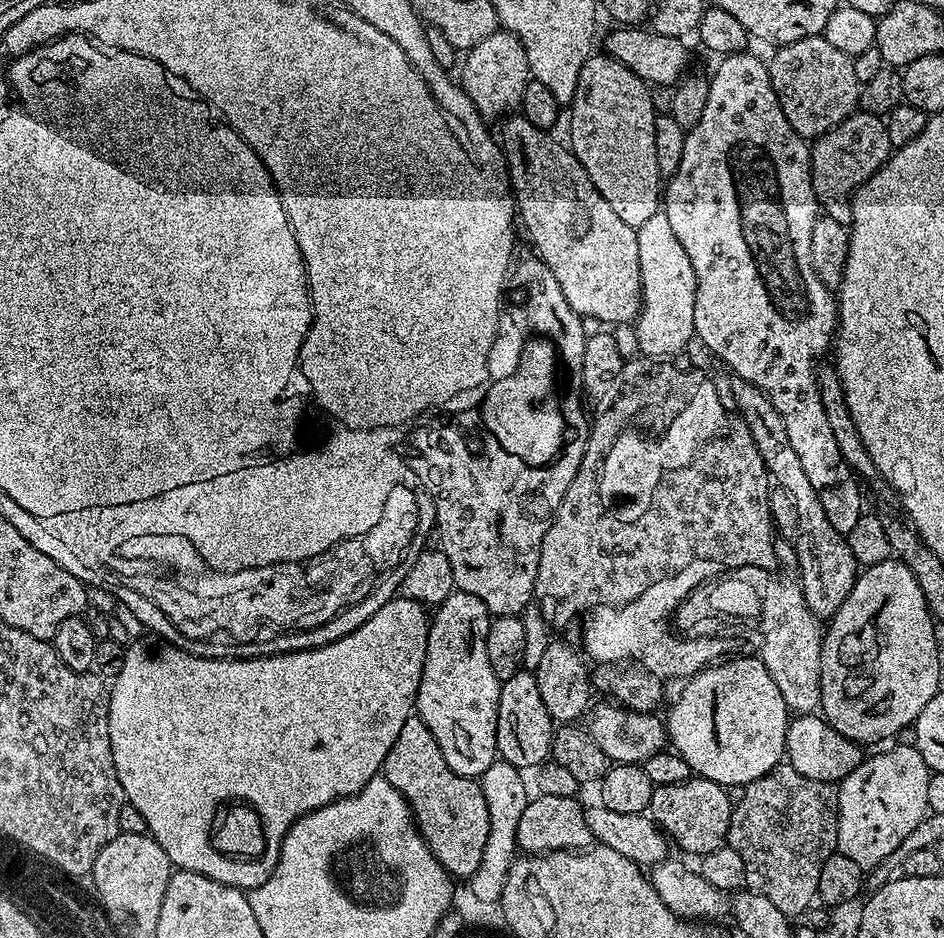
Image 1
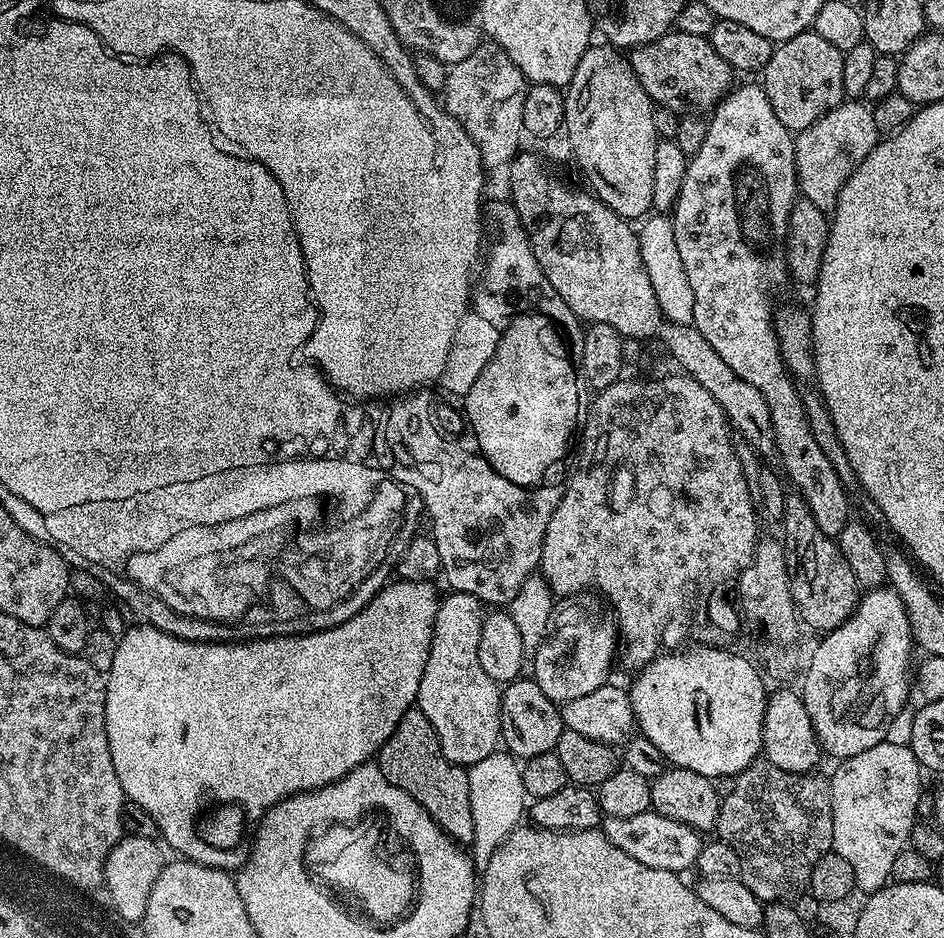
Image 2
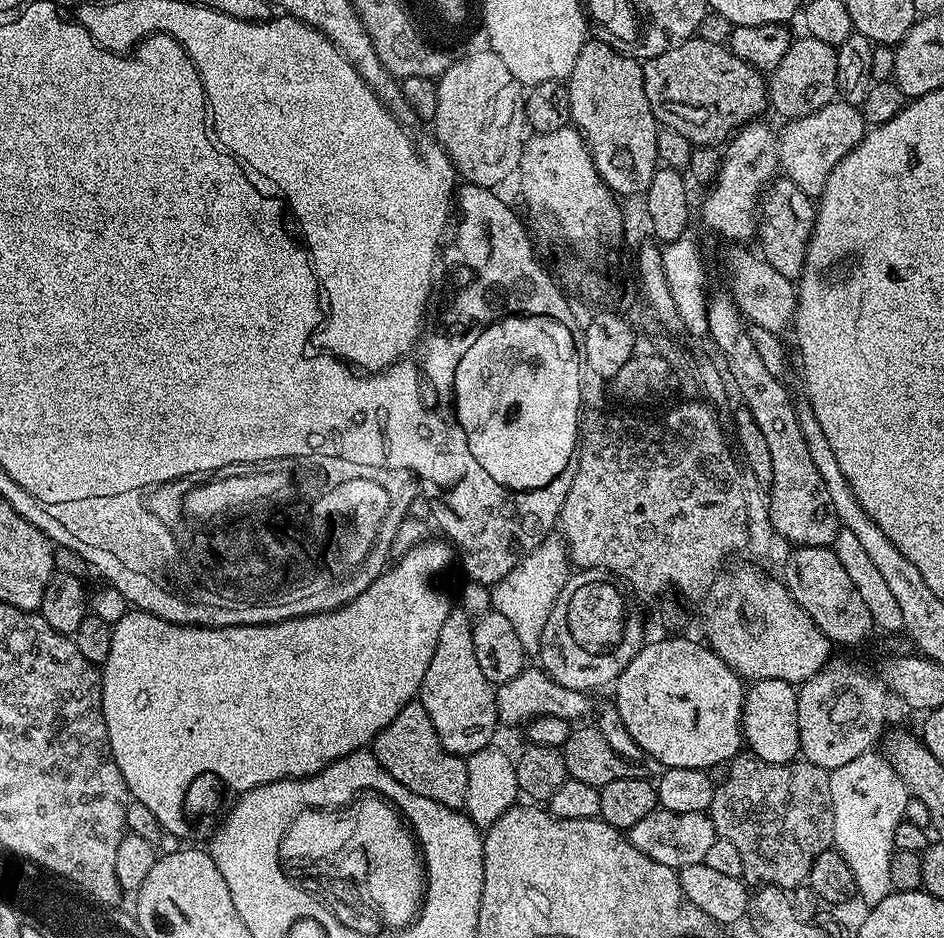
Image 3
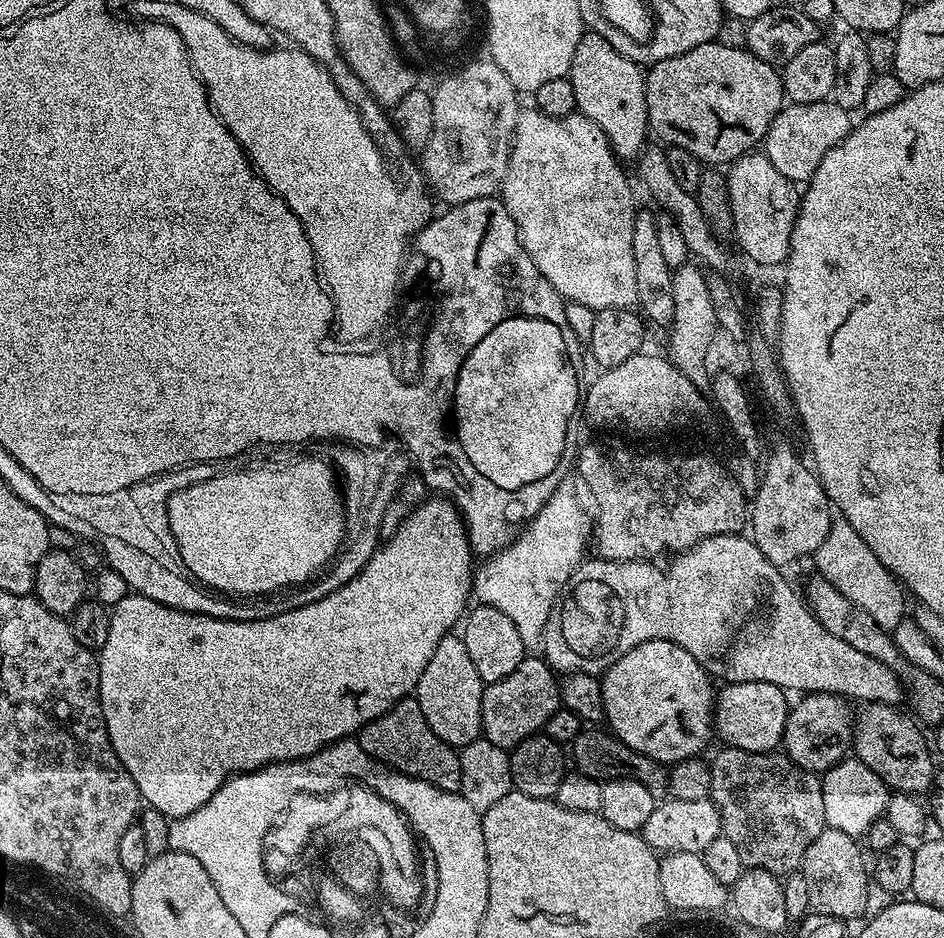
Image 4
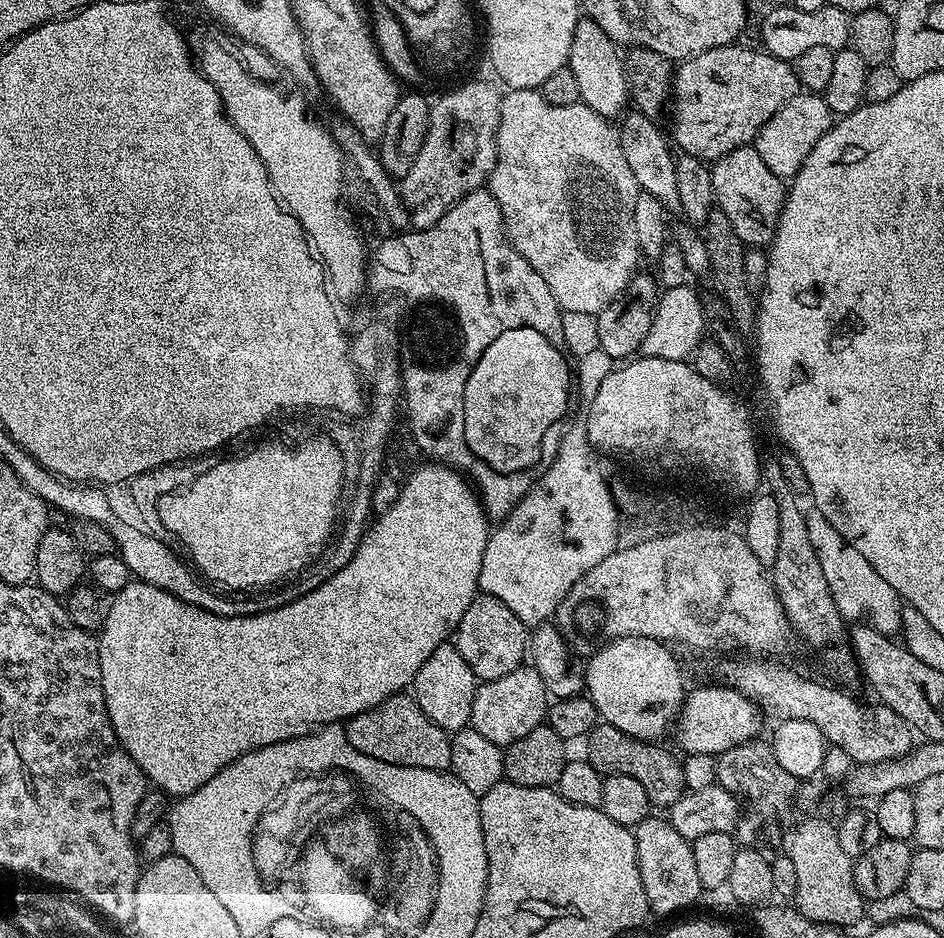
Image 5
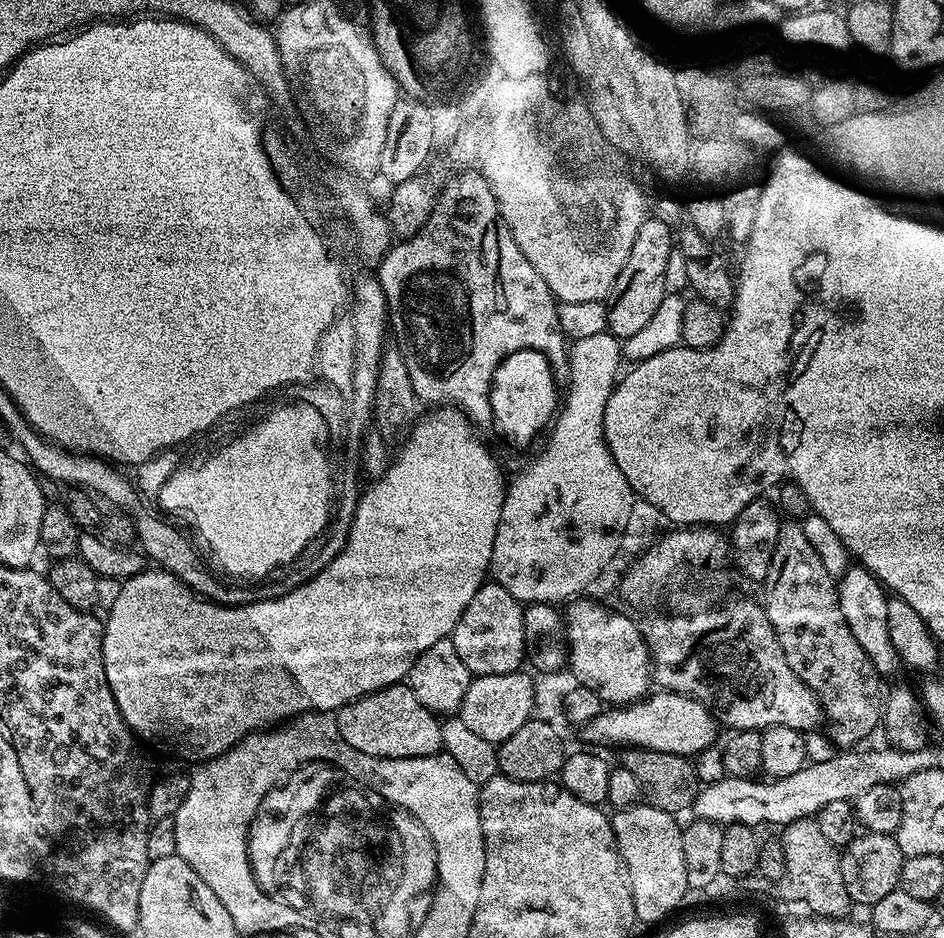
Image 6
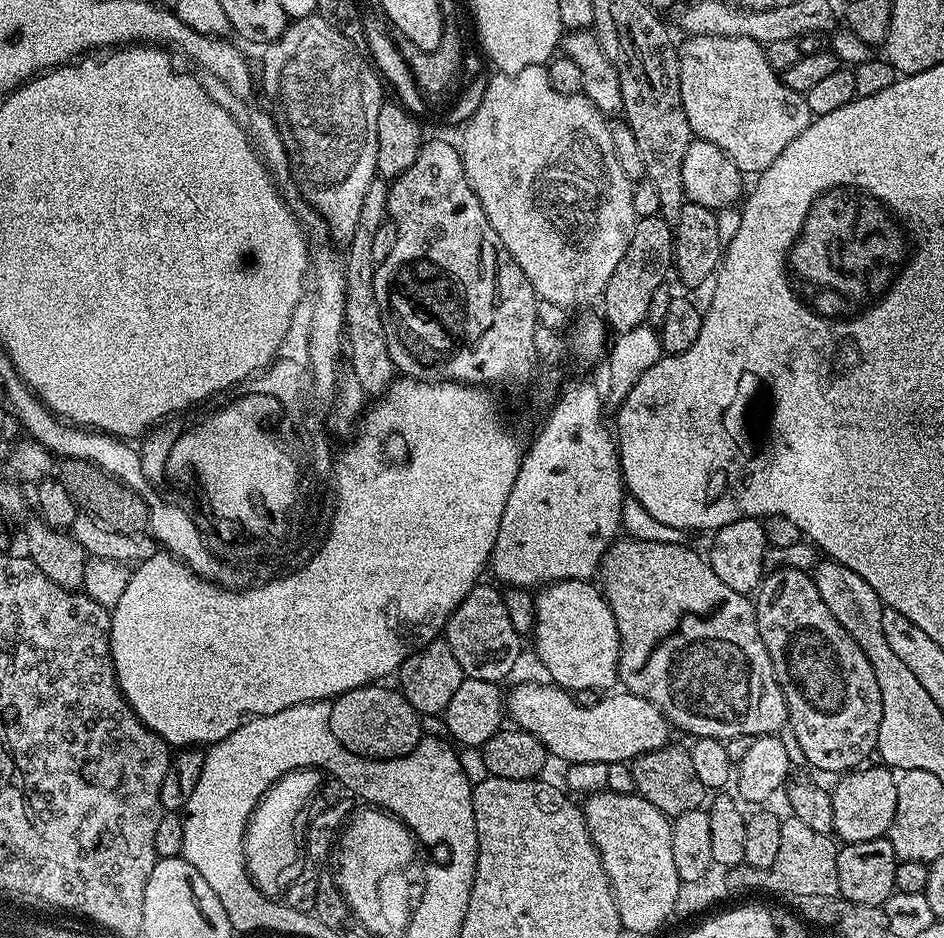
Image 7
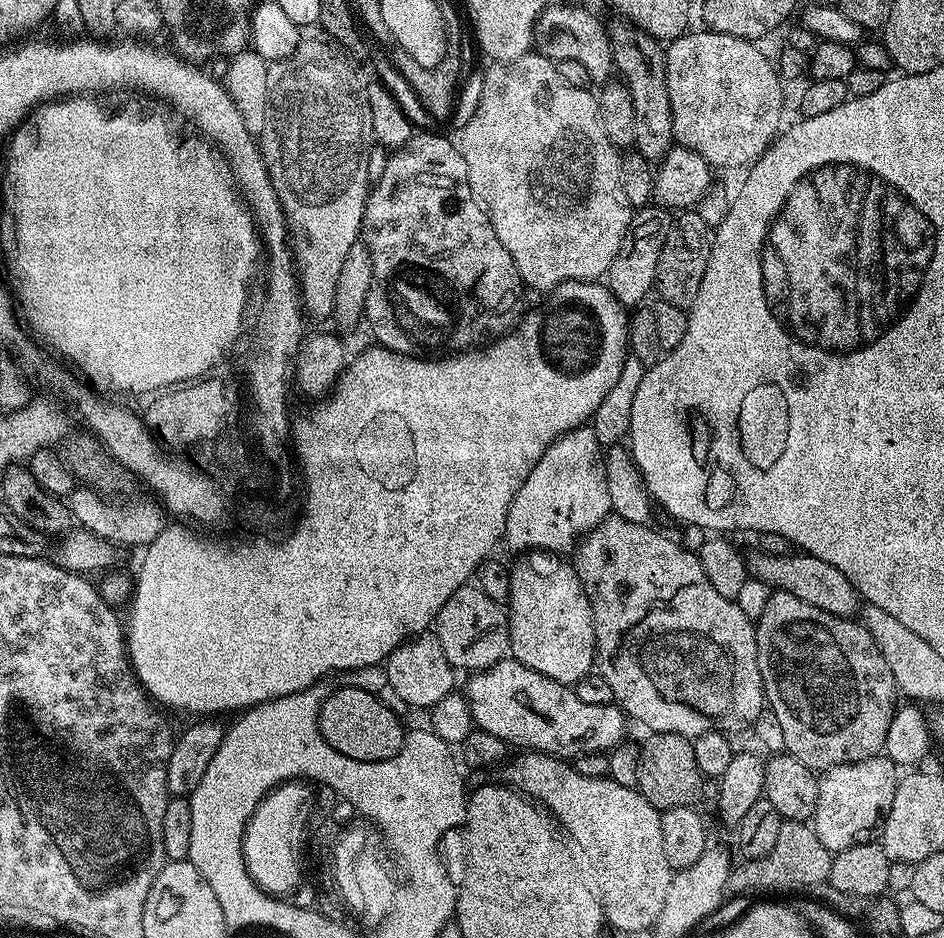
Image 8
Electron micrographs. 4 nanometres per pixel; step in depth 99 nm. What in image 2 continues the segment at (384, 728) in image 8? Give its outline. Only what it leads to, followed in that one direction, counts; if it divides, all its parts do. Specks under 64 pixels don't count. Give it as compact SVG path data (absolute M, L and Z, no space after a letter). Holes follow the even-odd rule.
M418 706L402 714L402 722L394 726L394 734L380 747L378 763L386 782L394 782L398 790L406 790L438 822L445 834L461 846L471 845L474 838L474 821L470 810L470 782L468 773L459 764L451 764L442 754L438 734L430 726L430 718Z

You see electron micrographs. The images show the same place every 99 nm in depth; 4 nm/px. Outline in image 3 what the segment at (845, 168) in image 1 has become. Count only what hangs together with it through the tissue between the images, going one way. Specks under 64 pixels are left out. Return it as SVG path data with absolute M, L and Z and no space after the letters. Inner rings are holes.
M841 99L822 106L822 110L814 114L787 121L783 126L784 129L779 129L776 146L780 155L779 171L787 179L793 180L798 190L807 192L813 198L824 193L830 170L834 170L834 166L838 166L838 162L842 162L842 158L854 150L854 146L858 146L866 131L864 115L860 113L859 107Z

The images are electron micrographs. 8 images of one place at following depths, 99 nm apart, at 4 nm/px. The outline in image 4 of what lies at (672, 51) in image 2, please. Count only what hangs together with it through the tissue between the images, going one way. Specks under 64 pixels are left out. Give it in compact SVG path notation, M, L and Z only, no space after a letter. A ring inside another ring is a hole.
M716 41L702 43L685 54L655 61L650 67L645 75L644 90L649 129L656 132L665 145L685 149L710 166L731 163L753 151L767 132L769 135L786 104L784 78L777 65L762 62L762 58L749 52L747 47L731 48Z

